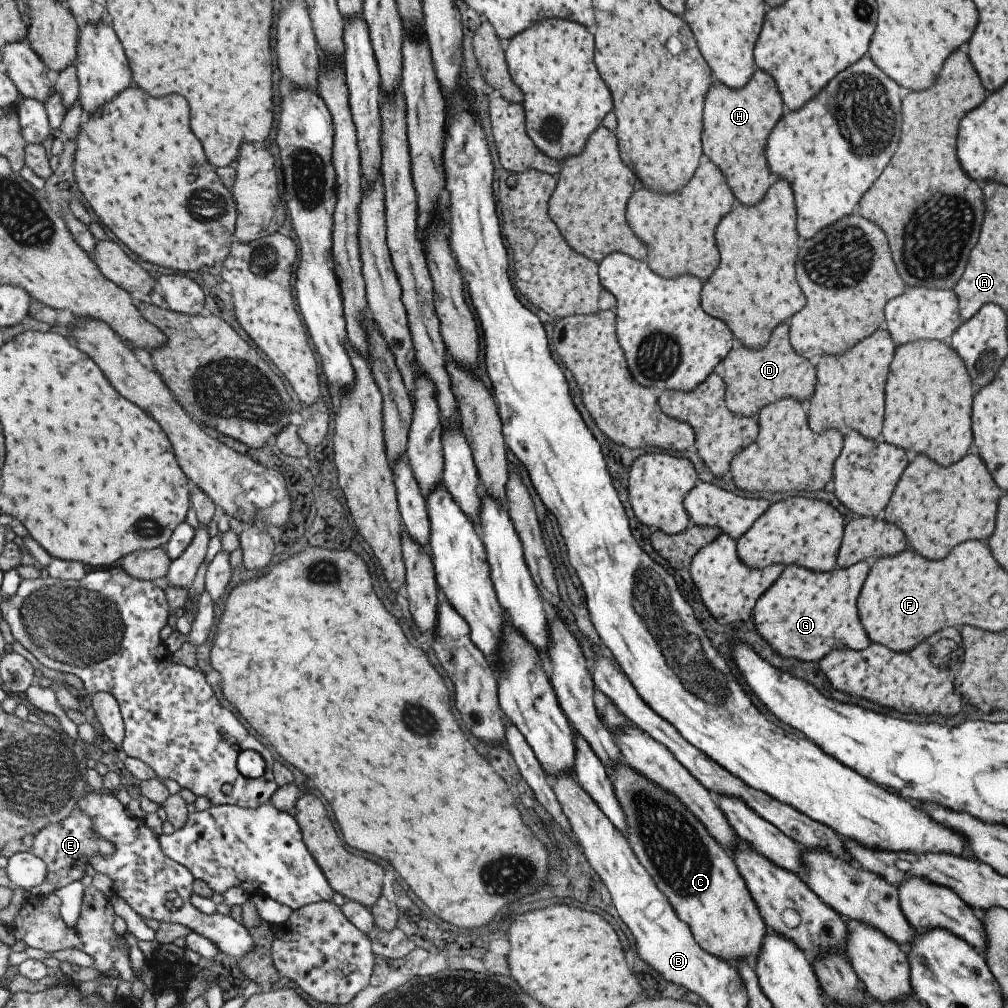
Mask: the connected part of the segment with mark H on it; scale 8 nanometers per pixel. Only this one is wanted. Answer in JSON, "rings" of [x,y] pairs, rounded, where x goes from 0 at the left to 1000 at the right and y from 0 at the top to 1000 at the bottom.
{"rings":[[[749,68],[743,81],[736,88],[722,88],[717,83],[711,83],[705,85],[699,95],[695,133],[697,153],[715,169],[715,173],[723,181],[723,188],[739,204],[751,202],[765,185],[767,175],[763,175],[757,147],[765,125],[769,125],[775,113],[777,103],[769,81],[753,68]]]}

